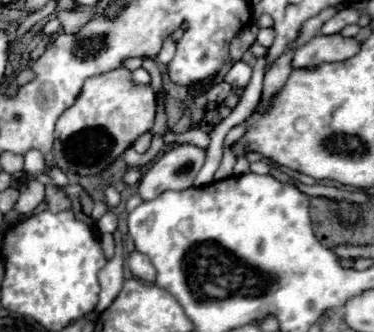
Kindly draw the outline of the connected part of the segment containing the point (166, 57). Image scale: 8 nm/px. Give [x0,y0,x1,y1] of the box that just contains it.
[157,38,175,64]

